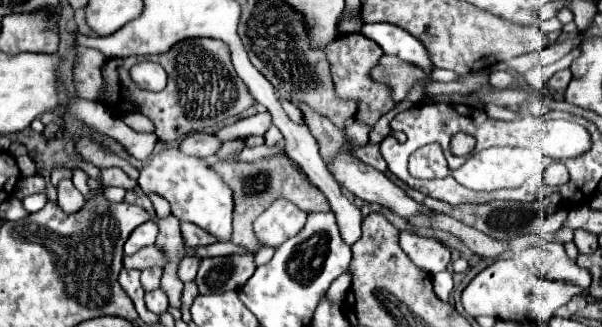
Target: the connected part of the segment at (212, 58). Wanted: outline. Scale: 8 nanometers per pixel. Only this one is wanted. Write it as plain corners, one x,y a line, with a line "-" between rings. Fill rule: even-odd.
185,39
171,47
167,55
159,55
157,63
167,71
167,87
159,93
137,89
129,75
129,69
139,59
110,58
102,69
103,99
101,103
115,115
143,113
155,123
155,135
159,141
177,141
191,131
211,131
225,121
235,119
241,111
253,105
253,97
245,83
235,75
229,47
217,39

